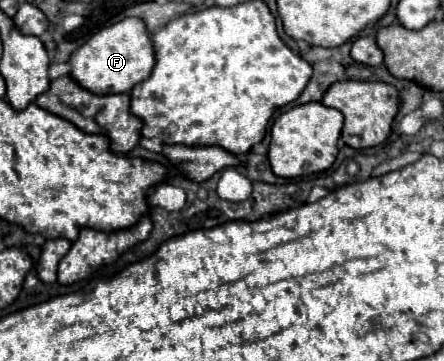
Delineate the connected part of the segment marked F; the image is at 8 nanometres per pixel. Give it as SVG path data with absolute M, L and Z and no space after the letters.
M137 16L125 18L93 34L77 52L71 54L71 76L93 94L121 94L147 80L155 66L155 48L147 26Z

